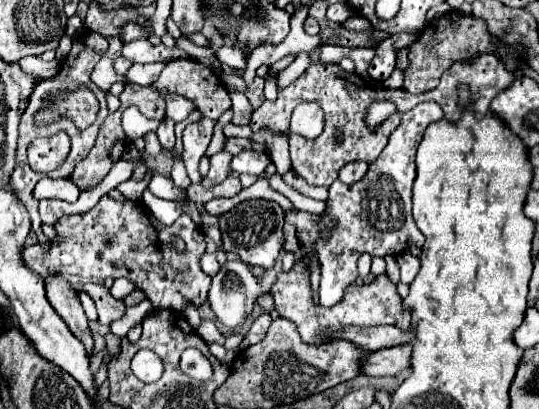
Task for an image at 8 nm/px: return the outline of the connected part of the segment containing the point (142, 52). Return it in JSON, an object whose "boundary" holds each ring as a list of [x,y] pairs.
{"boundary":[[[134,40],[134,42],[128,42],[124,44],[124,50],[122,50],[122,56],[130,62],[140,62],[140,64],[146,64],[146,62],[156,62],[156,60],[168,60],[168,58],[188,58],[184,50],[178,50],[178,48],[164,48],[164,44],[150,44],[148,40]]]}

